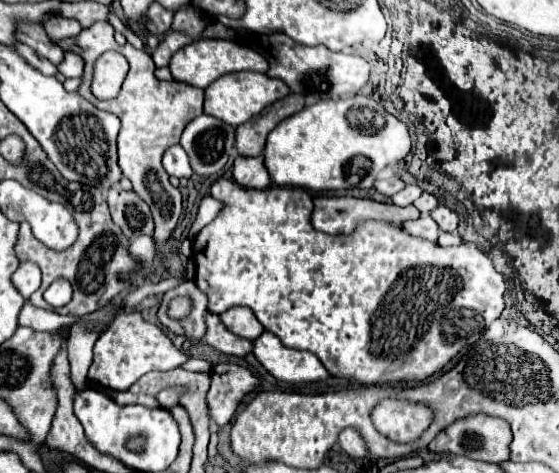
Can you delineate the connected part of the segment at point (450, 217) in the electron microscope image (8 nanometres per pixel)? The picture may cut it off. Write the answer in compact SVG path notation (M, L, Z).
M437 205L433 211L431 211L431 217L437 221L439 229L441 231L455 231L457 229L457 213L445 205Z

